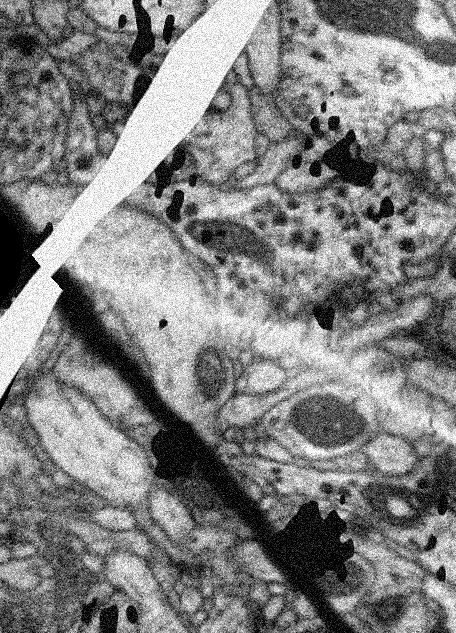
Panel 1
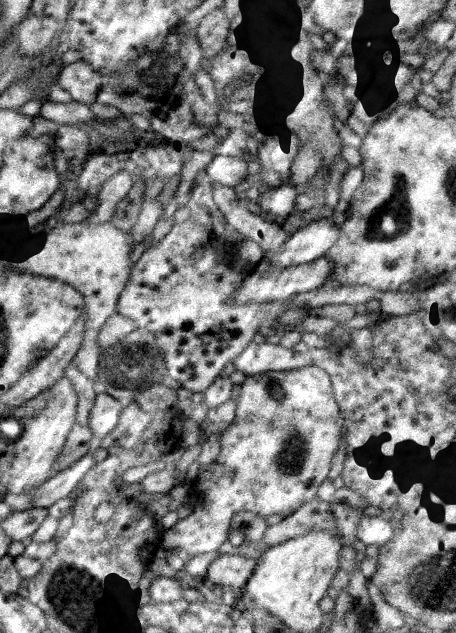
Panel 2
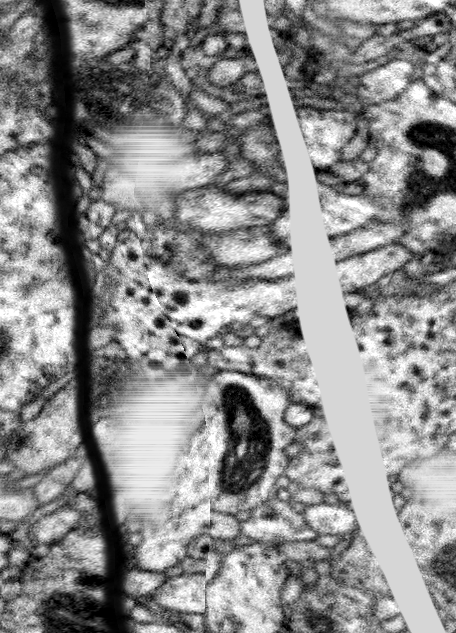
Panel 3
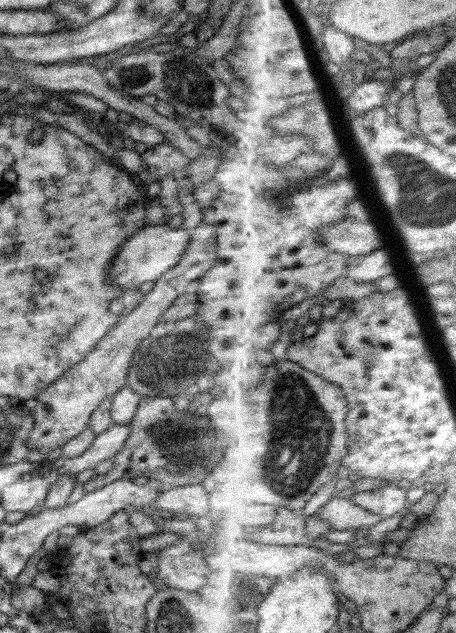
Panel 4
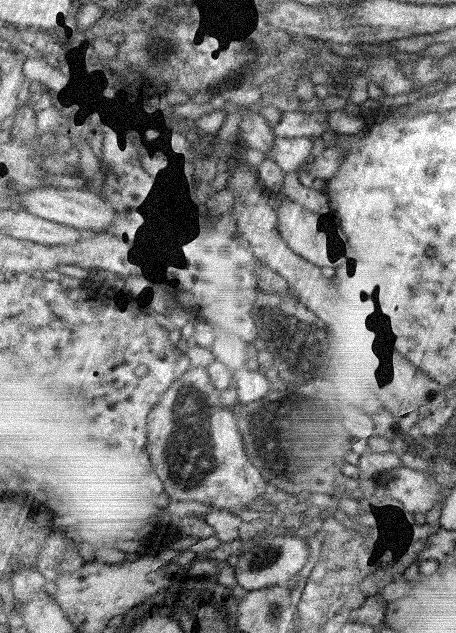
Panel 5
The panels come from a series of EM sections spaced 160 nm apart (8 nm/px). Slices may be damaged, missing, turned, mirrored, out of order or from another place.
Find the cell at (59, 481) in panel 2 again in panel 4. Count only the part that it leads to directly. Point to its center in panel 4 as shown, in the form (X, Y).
(105, 446)

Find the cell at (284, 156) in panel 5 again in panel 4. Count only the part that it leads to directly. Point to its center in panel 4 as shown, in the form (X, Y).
(160, 160)

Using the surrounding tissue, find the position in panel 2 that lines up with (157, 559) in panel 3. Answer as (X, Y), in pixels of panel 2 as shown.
(206, 538)

